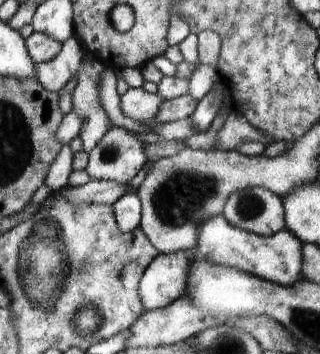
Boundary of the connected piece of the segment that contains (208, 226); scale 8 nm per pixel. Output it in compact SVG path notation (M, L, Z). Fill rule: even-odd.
M220 213L204 224L199 230L199 236L200 242L196 246L196 252L208 262L234 267L280 286L304 282L304 243L287 228L265 237L234 226L227 221L223 213Z

